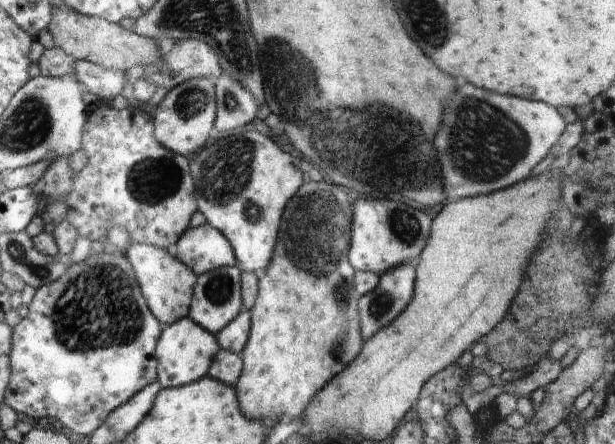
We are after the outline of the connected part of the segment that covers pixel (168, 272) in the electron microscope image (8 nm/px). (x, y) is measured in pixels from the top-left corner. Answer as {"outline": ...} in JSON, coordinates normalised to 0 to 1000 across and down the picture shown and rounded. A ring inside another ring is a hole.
{"outline":[[[236,550],[211,552],[205,565],[205,579],[221,610],[221,628],[228,637],[231,664],[244,700],[250,705],[250,714],[263,736],[306,712],[312,655],[319,642],[319,617],[306,597],[299,597],[288,577],[276,574],[267,561]]]}

